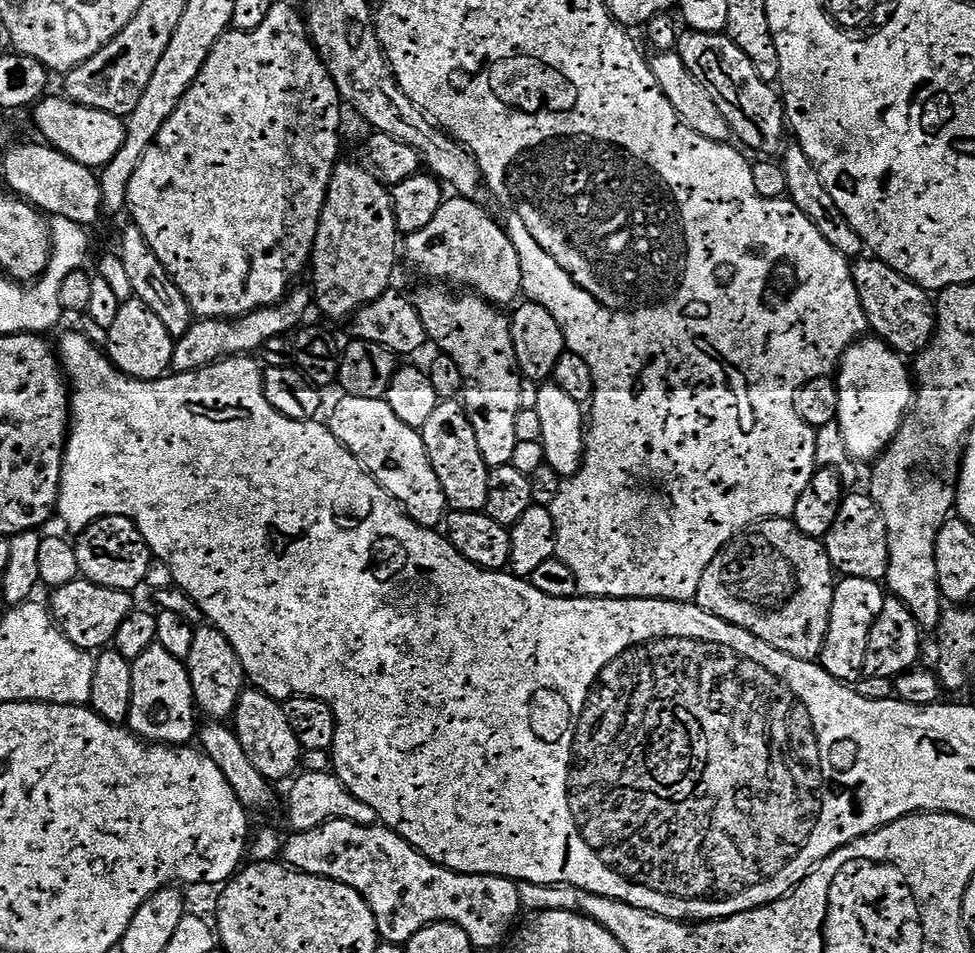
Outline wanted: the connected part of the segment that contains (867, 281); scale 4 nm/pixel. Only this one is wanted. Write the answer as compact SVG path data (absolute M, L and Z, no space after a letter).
M875 258L864 259L857 259L851 270L869 329L901 356L915 357L927 348L936 335L936 305L929 289L919 288L886 262Z

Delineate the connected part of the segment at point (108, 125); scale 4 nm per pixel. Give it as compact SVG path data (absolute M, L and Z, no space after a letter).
M45 95L36 101L36 128L41 132L43 143L57 148L74 162L93 170L103 170L122 148L125 121L119 116L90 106L75 104L67 95Z

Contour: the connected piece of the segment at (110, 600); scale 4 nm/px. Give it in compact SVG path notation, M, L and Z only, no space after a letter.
M77 578L68 585L55 589L51 595L52 619L62 630L62 634L66 634L66 638L70 638L74 646L91 653L109 647L115 641L118 626L122 626L122 622L126 622L126 618L134 610L133 593L110 590L83 578Z

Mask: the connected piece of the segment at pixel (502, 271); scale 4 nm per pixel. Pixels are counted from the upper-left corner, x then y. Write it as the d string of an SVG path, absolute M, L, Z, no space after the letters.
M448 198L440 205L438 214L422 230L411 233L403 241L402 252L408 255L408 260L424 276L429 276L429 281L443 282L445 285L457 284L460 290L483 296L485 300L497 305L505 306L517 295L521 295L524 287L524 275L518 258L518 250L514 242L508 236L505 225L500 224L484 209L477 201L465 200L463 198Z

